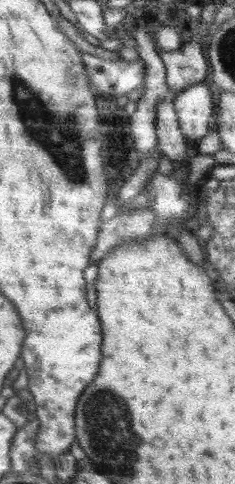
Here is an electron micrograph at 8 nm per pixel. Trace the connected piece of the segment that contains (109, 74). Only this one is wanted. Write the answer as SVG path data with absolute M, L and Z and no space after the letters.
M90 53L80 54L90 78L90 86L96 87L100 95L117 98L129 94L144 83L146 71L140 58L128 62L123 59L103 59Z

